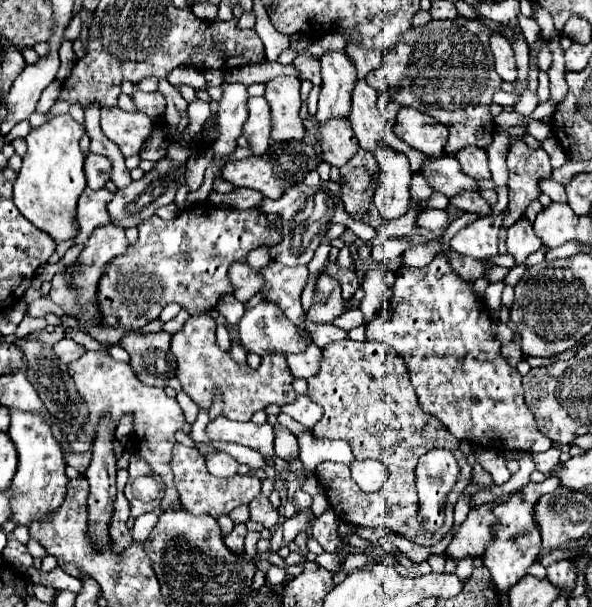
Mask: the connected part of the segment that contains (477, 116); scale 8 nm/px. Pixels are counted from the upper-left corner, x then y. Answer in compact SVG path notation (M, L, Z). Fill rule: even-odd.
M457 17L453 21L429 21L427 33L423 27L413 27L401 35L401 41L383 55L383 63L365 77L377 93L391 95L393 101L405 107L419 109L421 113L433 115L439 123L449 129L449 141L445 155L453 155L467 145L489 147L493 143L495 123L491 115L493 93L501 89L501 77L493 65L493 53L489 49L491 35L499 33L509 43L519 35L509 25L491 29L479 19ZM443 35L443 41L439 41Z

